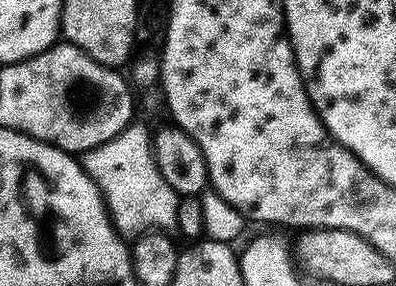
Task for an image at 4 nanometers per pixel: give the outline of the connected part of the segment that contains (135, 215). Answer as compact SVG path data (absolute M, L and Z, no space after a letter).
M131 123L108 143L81 154L80 164L98 185L102 199L110 210L110 220L123 235L141 235L147 231L170 231L176 226L179 194L160 175L152 152L152 133Z

